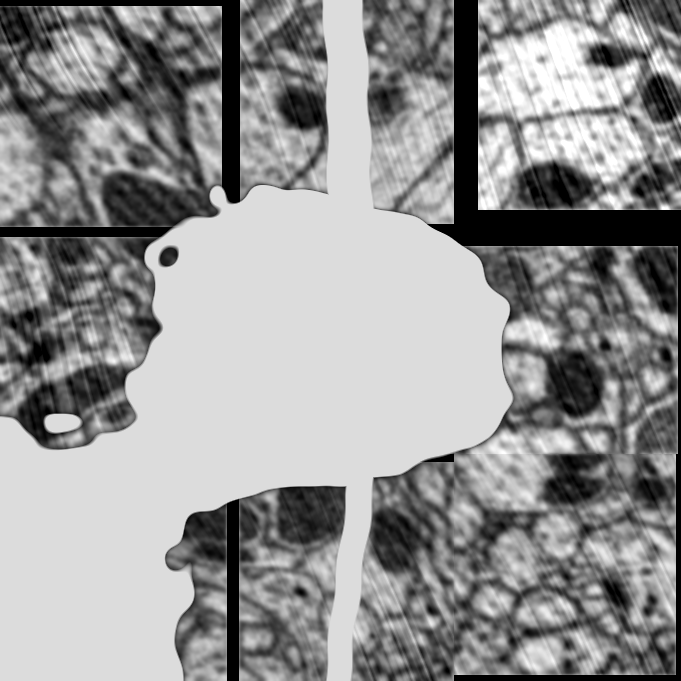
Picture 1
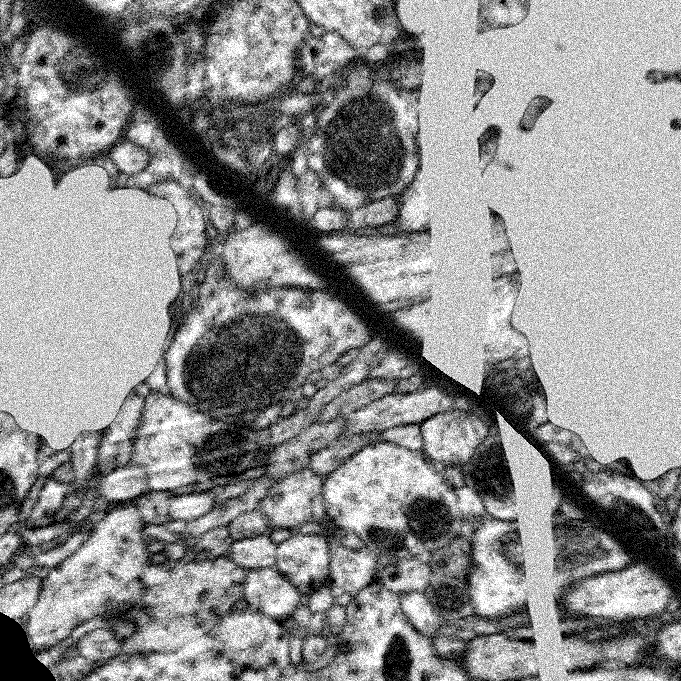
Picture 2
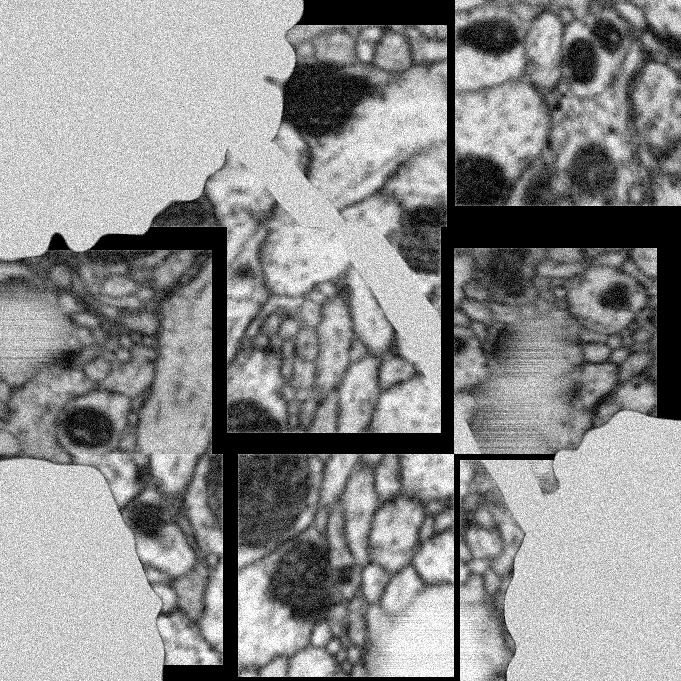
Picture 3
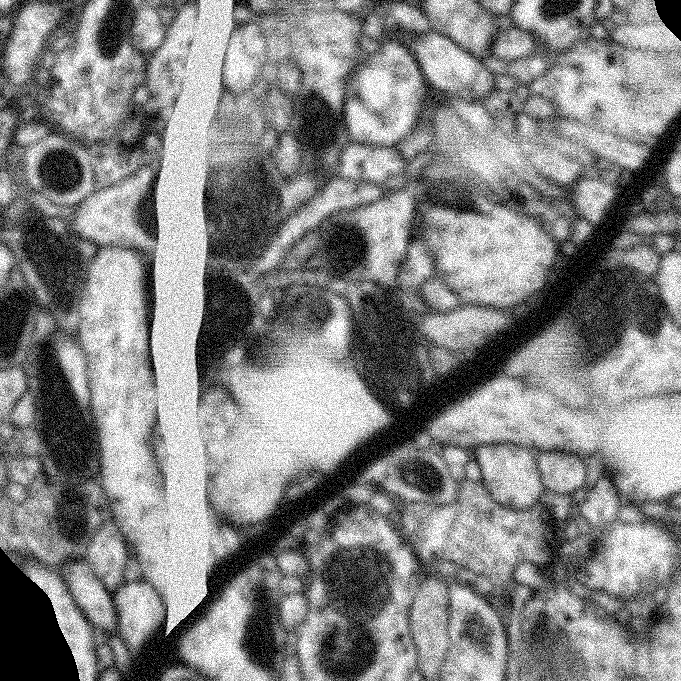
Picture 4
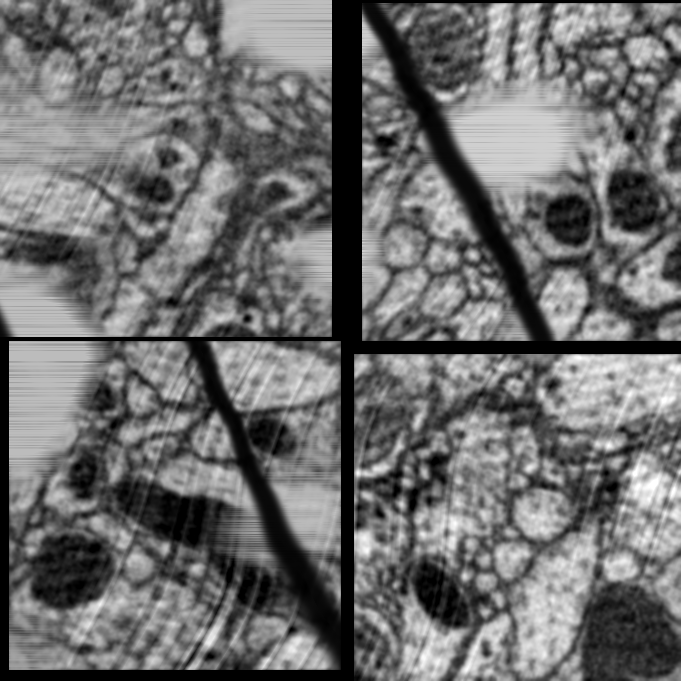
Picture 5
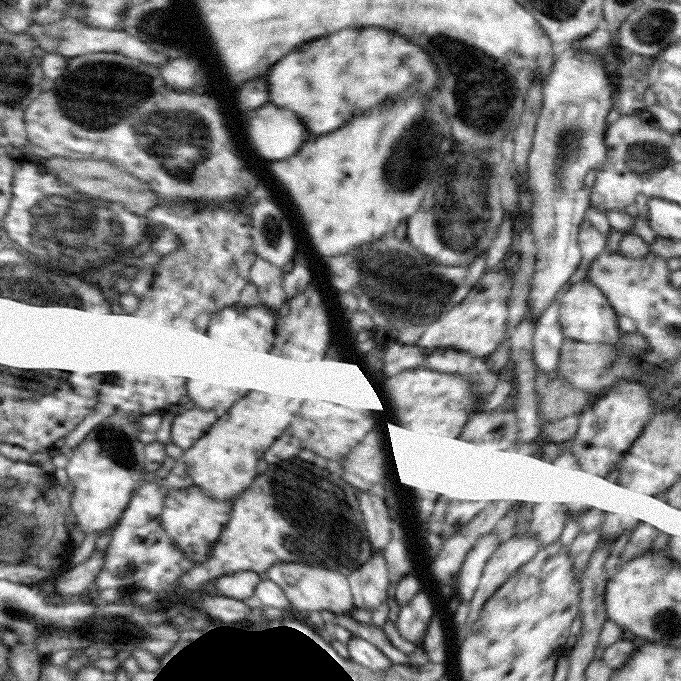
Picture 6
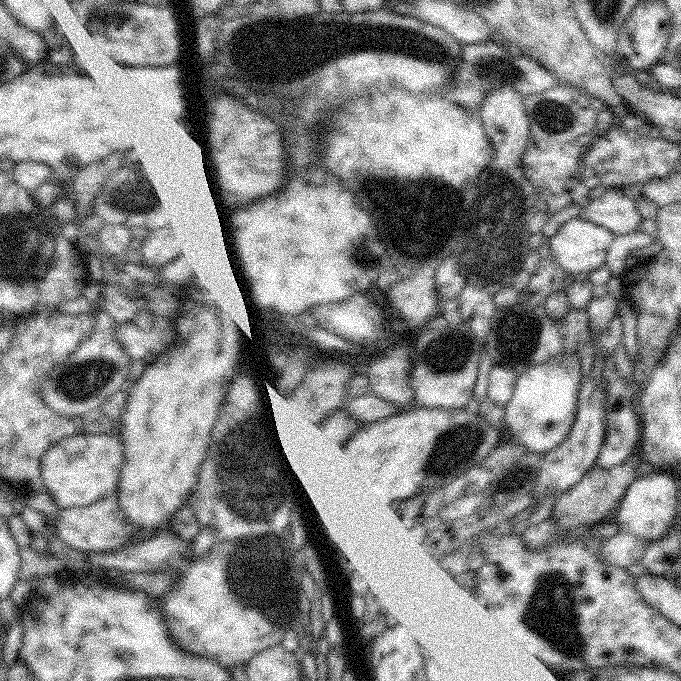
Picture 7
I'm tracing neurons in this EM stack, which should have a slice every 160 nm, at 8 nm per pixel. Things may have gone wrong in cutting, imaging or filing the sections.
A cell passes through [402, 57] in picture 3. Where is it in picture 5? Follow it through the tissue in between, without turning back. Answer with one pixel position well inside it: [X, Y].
[60, 77]

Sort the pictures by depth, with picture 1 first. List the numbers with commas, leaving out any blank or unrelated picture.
1, 2, 3, 7, 4, 6, 5

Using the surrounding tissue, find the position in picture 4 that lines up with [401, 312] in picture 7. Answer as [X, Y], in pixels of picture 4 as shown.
[304, 307]

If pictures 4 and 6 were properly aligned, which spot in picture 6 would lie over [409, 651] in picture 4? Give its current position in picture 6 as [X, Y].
[63, 152]

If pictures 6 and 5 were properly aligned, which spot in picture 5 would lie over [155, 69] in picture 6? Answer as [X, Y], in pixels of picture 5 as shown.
[117, 546]

